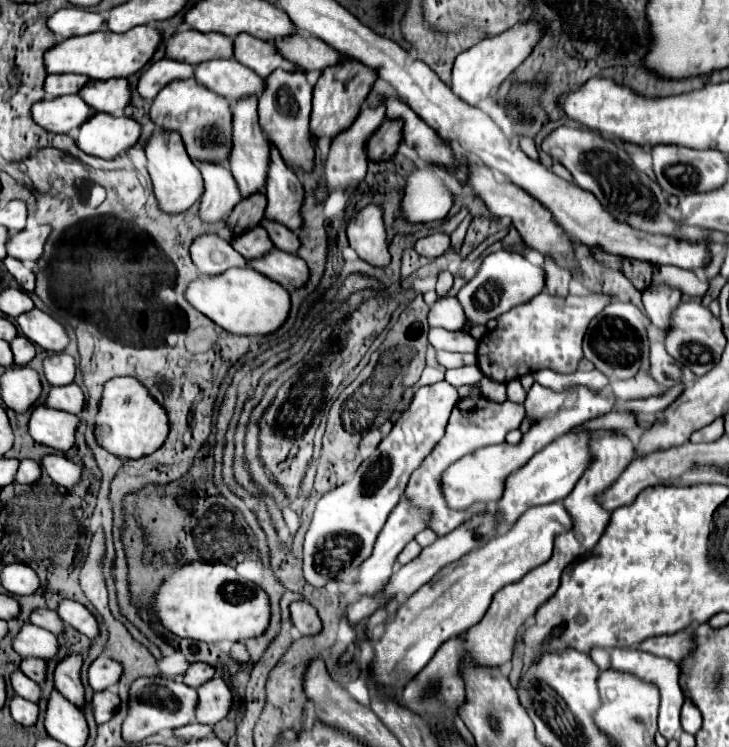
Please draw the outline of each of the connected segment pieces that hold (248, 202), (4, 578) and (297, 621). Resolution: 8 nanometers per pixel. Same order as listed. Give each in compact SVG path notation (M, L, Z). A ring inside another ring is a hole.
M255 192L247 198L243 198L231 212L231 216L227 218L227 226L233 232L241 232L243 228L251 228L257 226L259 220L265 214L265 206L267 206L267 198L261 192Z
M13 562L1 570L1 584L9 594L27 596L39 588L39 578L35 570L29 568L27 564Z
M305 600L291 602L289 612L291 612L291 622L293 622L293 626L295 626L301 634L317 634L317 632L319 632L321 620L319 620L319 616L317 616L317 610L315 610L309 602L305 602Z

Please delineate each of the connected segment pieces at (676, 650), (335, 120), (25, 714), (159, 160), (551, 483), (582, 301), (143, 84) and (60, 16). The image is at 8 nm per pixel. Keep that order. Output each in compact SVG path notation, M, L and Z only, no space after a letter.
M683 630L677 634L669 634L669 636L647 638L637 648L651 652L651 654L667 656L679 664L679 660L683 660L683 656L687 656L687 652L691 652L691 636L687 636L687 632Z
M347 60L343 68L327 68L315 84L313 90L313 114L311 114L311 138L335 138L343 130L347 130L353 120L359 116L361 106L371 90L371 84L377 80L375 70L359 64L357 60Z
M13 696L7 700L9 704L9 710L11 710L11 716L15 722L23 724L23 726L33 726L37 722L37 714L39 714L39 708L35 702L29 702L21 696Z
M161 130L161 132L153 132L147 138L145 144L145 154L147 154L147 168L155 186L155 196L159 200L159 208L165 212L183 212L187 208L191 208L191 204L195 200L199 200L199 196L203 194L203 180L201 180L201 172L199 168L191 162L183 140L179 136L179 132L173 130Z
M563 434L555 438L549 446L545 446L541 452L537 452L525 466L515 470L505 480L503 496L495 502L495 518L499 526L513 526L519 516L537 504L549 504L557 500L565 500L573 486L579 480L579 474L583 474L583 468L587 468L589 452L587 452L587 436L571 436Z
M541 292L527 304L511 308L511 312L505 312L497 318L497 330L489 332L487 340L481 340L479 344L477 364L481 372L487 378L493 378L503 384L543 368L551 368L563 374L575 372L577 362L583 358L581 340L587 330L587 324L609 302L613 302L613 296L605 292L589 292L583 296L569 294L565 298Z
M157 60L153 62L137 80L137 92L143 100L153 100L157 92L169 84L169 80L183 80L193 76L193 66L177 60Z
M67 6L47 18L47 28L55 32L55 38L59 40L91 34L91 32L103 30L103 16L97 12L89 12L85 8Z

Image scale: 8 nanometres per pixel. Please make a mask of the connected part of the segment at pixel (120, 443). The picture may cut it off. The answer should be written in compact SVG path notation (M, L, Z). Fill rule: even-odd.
M131 376L111 378L103 386L99 408L95 414L95 440L101 448L117 458L139 458L155 452L167 436L167 416L163 408L149 396L145 386Z

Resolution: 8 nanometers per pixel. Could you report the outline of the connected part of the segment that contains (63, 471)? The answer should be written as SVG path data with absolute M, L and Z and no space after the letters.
M63 454L43 456L41 466L55 484L65 486L65 488L75 486L79 482L79 478L81 478L81 468L77 464L73 464L69 458L65 458Z

